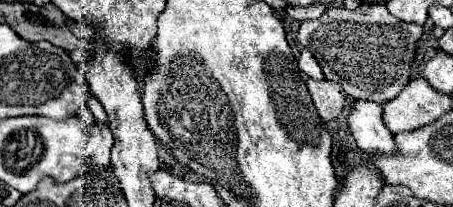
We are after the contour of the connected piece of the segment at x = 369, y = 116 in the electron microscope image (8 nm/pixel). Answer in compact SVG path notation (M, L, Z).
M357 101L347 121L361 151L395 155L395 139L383 123L383 107L379 103Z

